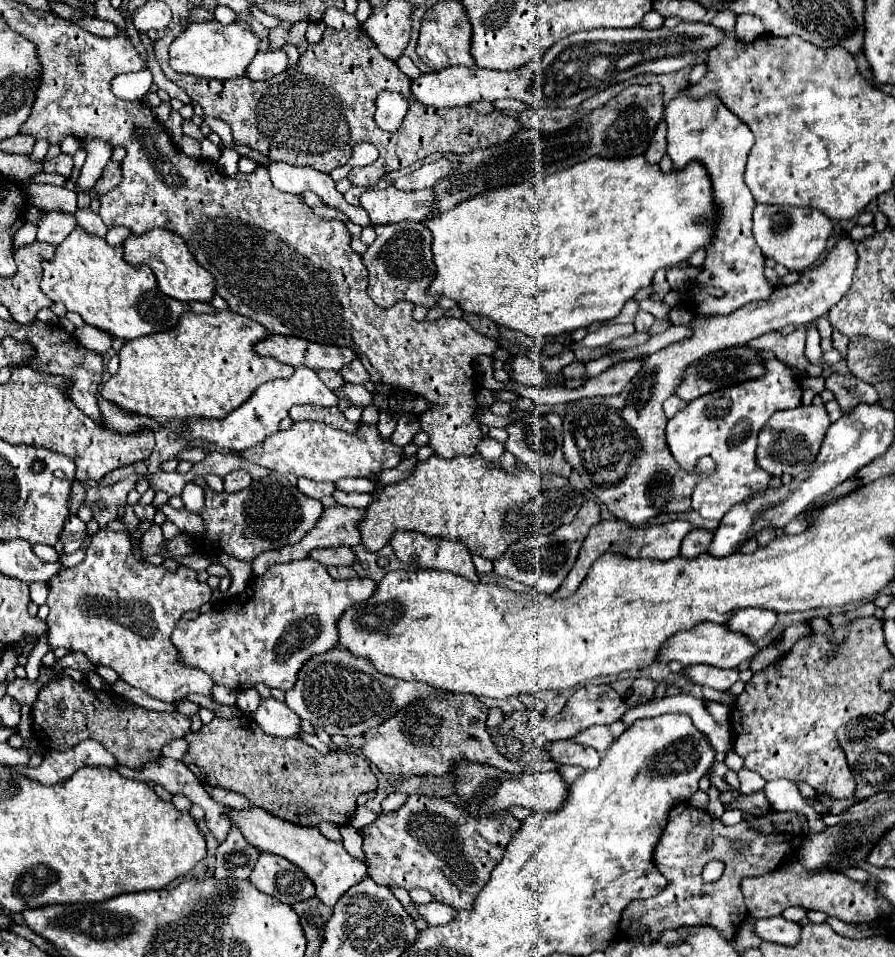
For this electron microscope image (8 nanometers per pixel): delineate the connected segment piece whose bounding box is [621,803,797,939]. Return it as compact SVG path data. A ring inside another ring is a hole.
M689 803L673 807L673 811L669 813L667 827L661 833L661 839L657 841L657 847L653 851L653 863L665 875L667 887L657 897L637 899L629 903L629 907L625 907L621 917L621 935L657 935L665 929L661 921L671 921L673 927L709 925L719 929L725 939L733 939L735 931L739 929L739 923L743 923L747 917L745 903L740 903L744 902L741 881L745 877L757 877L777 869L785 853L789 853L795 843L797 839L785 833L735 833L735 827L719 823L719 819L713 817L709 811L697 809ZM739 843L745 843L745 847L739 849ZM711 859L723 861L725 871L717 881L705 883L701 879L701 869Z

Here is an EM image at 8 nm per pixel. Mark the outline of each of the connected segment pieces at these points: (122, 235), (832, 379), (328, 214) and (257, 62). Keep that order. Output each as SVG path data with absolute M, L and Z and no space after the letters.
M111 227L111 229L107 231L105 241L107 241L109 245L121 245L129 235L131 235L131 231L125 229L125 227Z
M831 373L825 381L825 387L835 393L835 399L839 401L843 413L849 413L859 403L877 403L875 387L853 375Z
M315 206L313 207L313 211L322 219L337 219L342 222L346 222L348 220L348 218L341 211L335 209Z
M267 51L267 53L259 53L253 59L253 63L247 69L247 77L261 81L285 71L287 67L289 67L289 59L285 51Z

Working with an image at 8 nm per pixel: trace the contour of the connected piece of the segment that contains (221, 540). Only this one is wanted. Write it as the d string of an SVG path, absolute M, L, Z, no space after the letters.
M267 475L253 479L247 489L231 495L225 491L215 493L205 487L205 507L201 517L207 531L203 545L209 545L209 549L223 549L241 561L253 561L263 551L299 543L303 535L317 525L323 511L325 507L321 501L305 497L287 475Z

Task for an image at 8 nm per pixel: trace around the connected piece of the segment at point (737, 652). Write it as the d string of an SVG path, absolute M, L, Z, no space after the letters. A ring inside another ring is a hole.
M699 623L697 627L691 627L689 631L681 631L681 633L673 635L661 649L659 659L665 663L675 659L675 661L681 661L685 667L705 663L705 665L713 665L713 667L721 667L721 669L737 669L743 661L755 659L757 653L759 653L759 647L751 639L747 639L747 635L727 629L727 625Z

